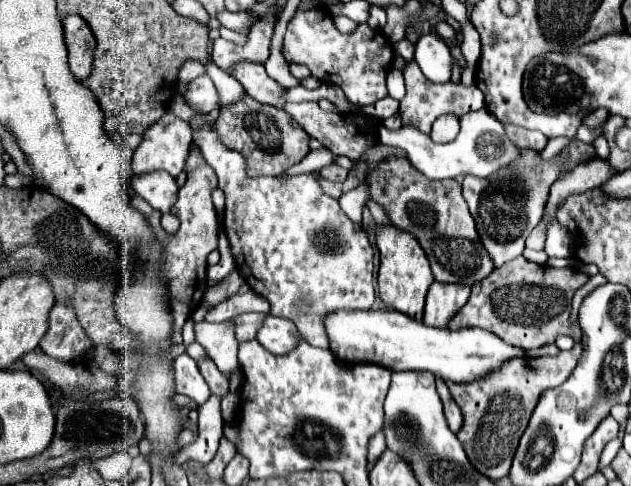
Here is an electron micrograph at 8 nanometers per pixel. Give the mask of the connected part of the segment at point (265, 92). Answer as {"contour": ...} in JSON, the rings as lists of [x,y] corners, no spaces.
{"contour":[[[239,63],[233,69],[233,77],[243,85],[245,93],[259,103],[273,105],[283,109],[285,105],[285,87],[281,87],[275,79],[271,79],[263,65],[259,63]]]}

